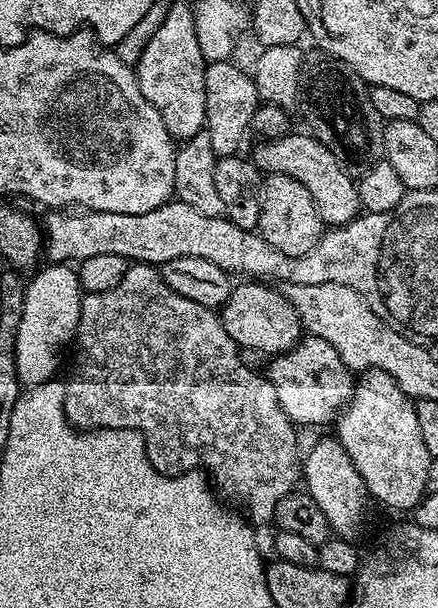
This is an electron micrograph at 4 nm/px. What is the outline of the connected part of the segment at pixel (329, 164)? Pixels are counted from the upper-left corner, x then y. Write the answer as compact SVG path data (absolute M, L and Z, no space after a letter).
M291 133L282 139L268 139L257 145L259 147L252 154L252 161L259 171L266 175L296 177L296 181L300 181L300 185L304 185L308 193L312 193L312 201L316 201L323 224L341 225L358 218L363 206L358 196L355 176L340 161L336 161L331 151L313 135Z

